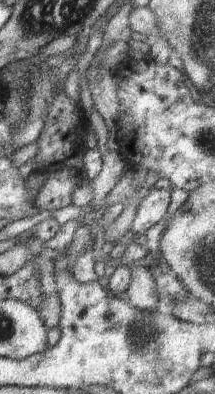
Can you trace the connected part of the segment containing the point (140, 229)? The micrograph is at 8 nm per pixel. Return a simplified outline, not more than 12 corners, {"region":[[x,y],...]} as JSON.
{"region":[[144,189],[131,228],[137,237],[164,218],[170,190]]}

